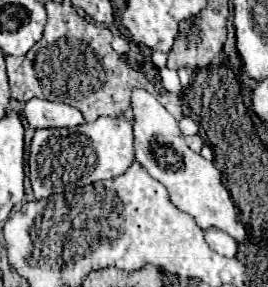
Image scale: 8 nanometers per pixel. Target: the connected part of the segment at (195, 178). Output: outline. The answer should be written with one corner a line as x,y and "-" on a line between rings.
144,89
132,91
132,111
134,111
134,149
136,161
160,181
168,191
172,203
192,215
198,227
220,227
236,241
248,241
248,231
238,219
238,211
230,199
230,193
222,185
222,175
214,167
214,163
206,161
202,155
194,153
188,145
184,135
178,129
176,119

